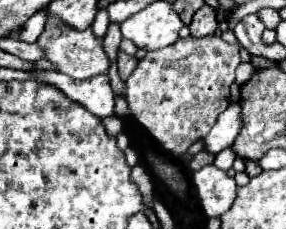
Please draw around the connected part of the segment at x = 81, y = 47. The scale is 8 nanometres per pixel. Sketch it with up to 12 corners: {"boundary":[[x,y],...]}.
{"boundary":[[48,21],[38,45],[72,79],[108,73],[110,59],[90,27]]}

